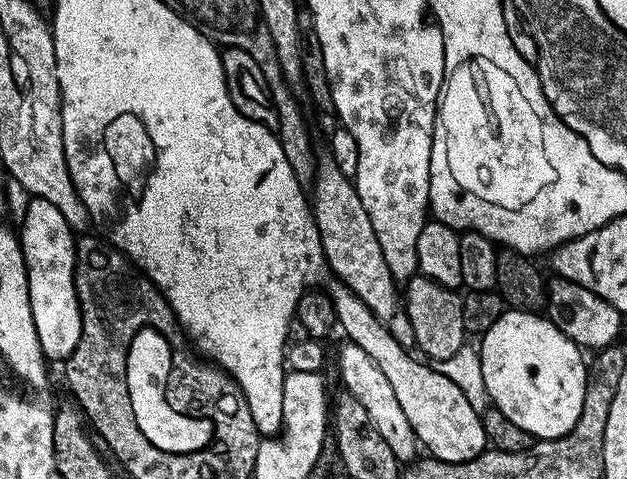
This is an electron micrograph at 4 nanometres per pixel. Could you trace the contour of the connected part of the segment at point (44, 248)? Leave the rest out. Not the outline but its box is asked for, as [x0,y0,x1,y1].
[18,198,83,362]

